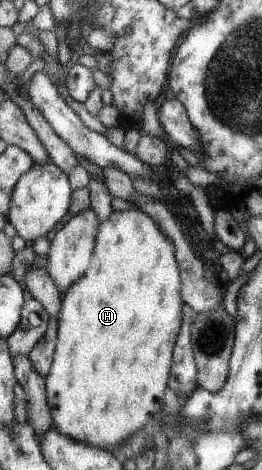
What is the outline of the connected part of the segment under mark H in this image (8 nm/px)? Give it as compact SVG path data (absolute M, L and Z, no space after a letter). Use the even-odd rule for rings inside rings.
M135 208L113 210L104 222L99 222L99 231L96 233L96 241L93 244L92 259L87 271L73 285L64 291L60 301L60 310L56 320L56 344L52 355L52 362L44 376L44 395L47 407L50 411L52 425L56 430L74 440L85 442L90 446L97 446L109 451L117 444L125 441L128 435L143 428L151 417L157 417L157 411L161 409L161 397L165 391L165 381L169 367L172 367L171 349L173 341L176 341L177 329L181 325L181 300L179 299L179 268L176 260L176 249L172 241L157 227L144 211Z

